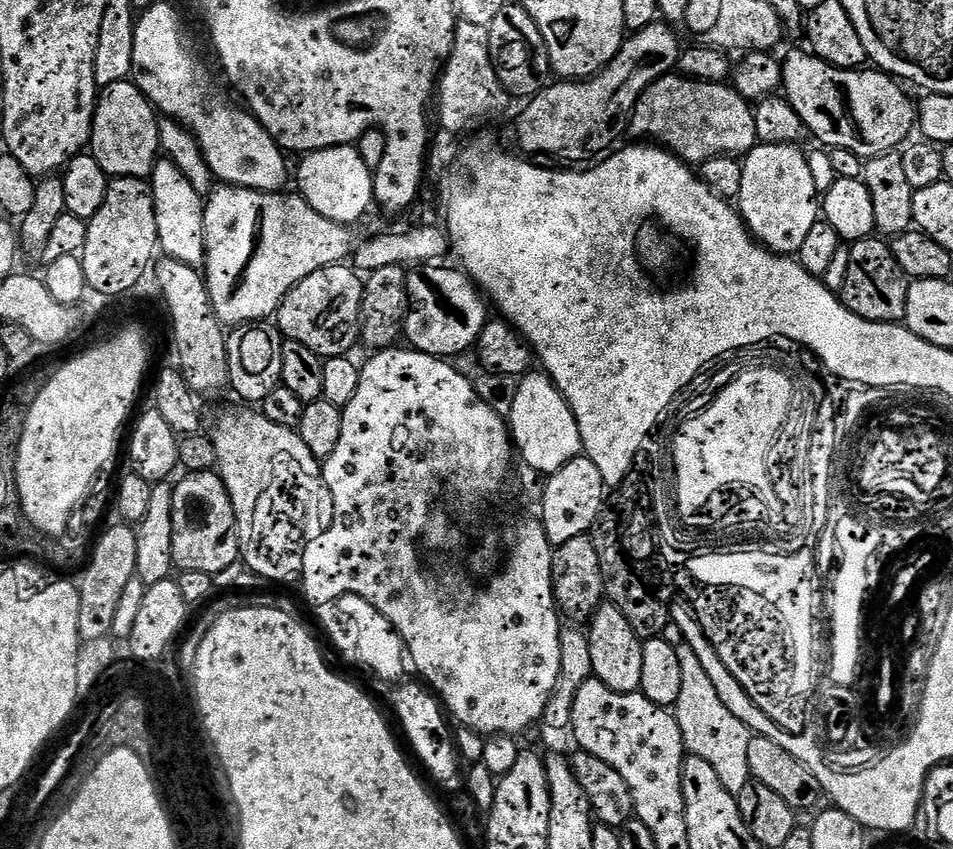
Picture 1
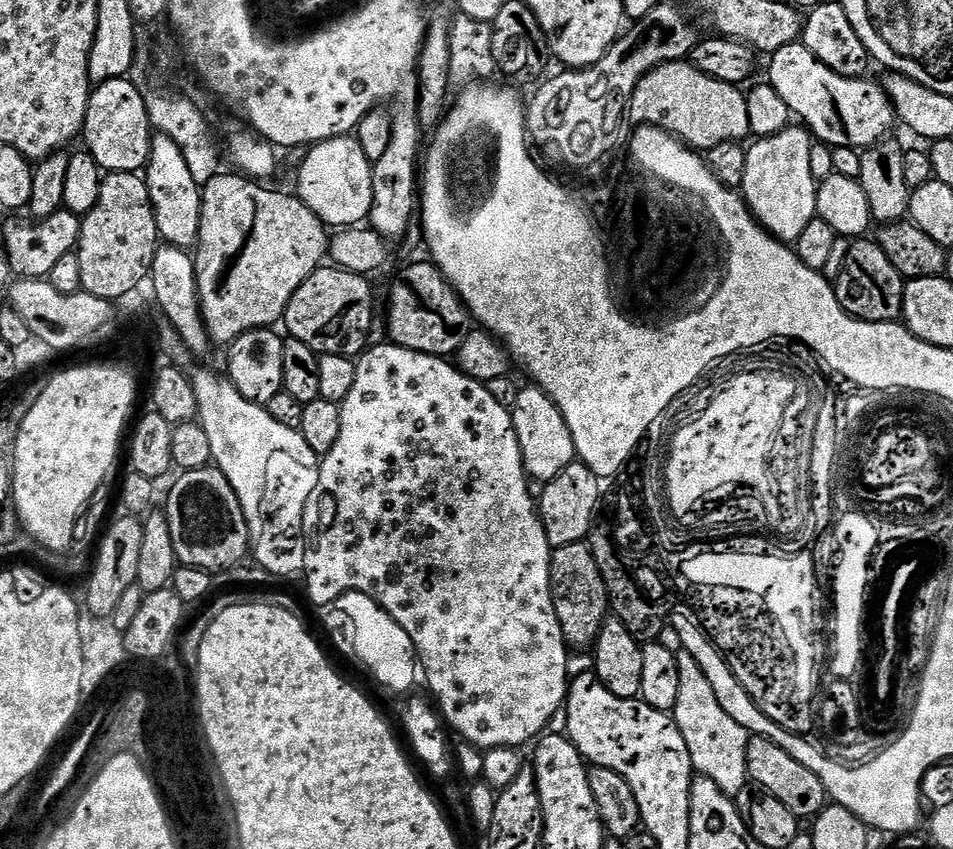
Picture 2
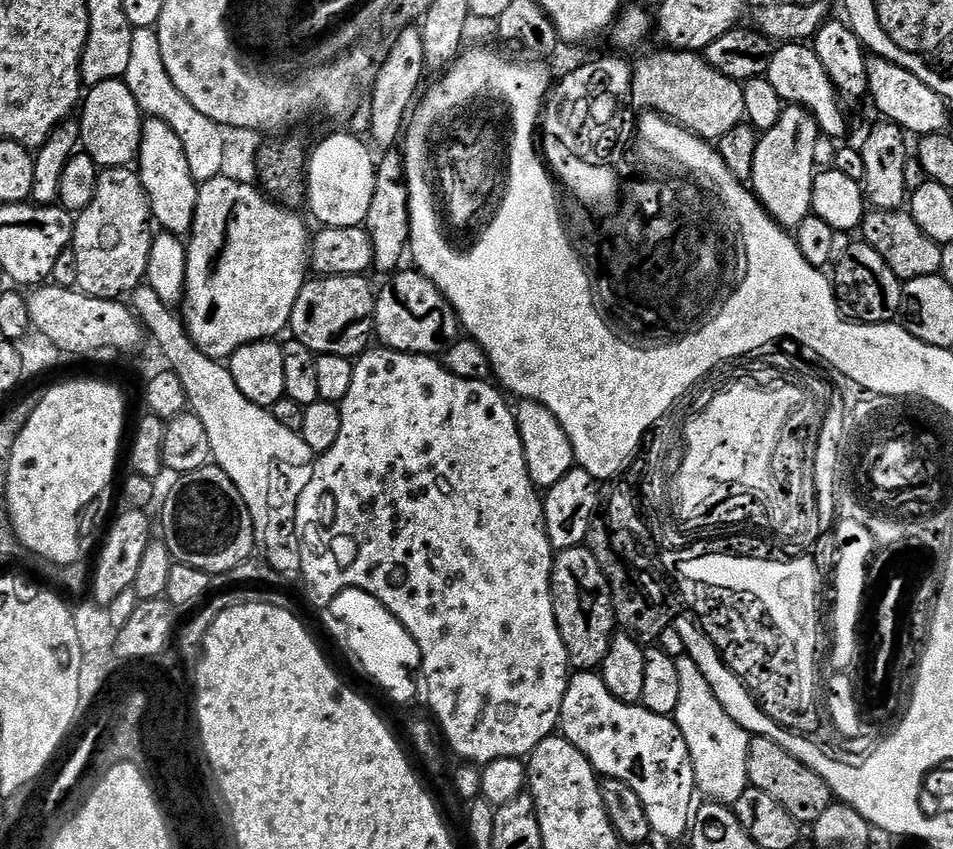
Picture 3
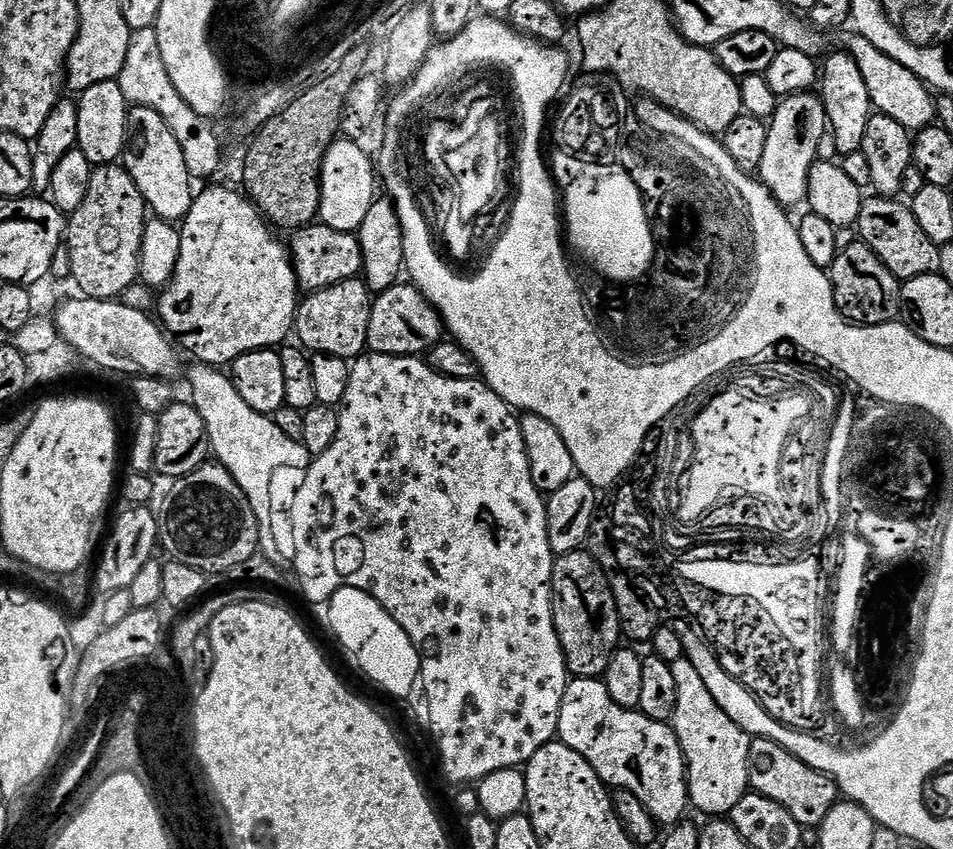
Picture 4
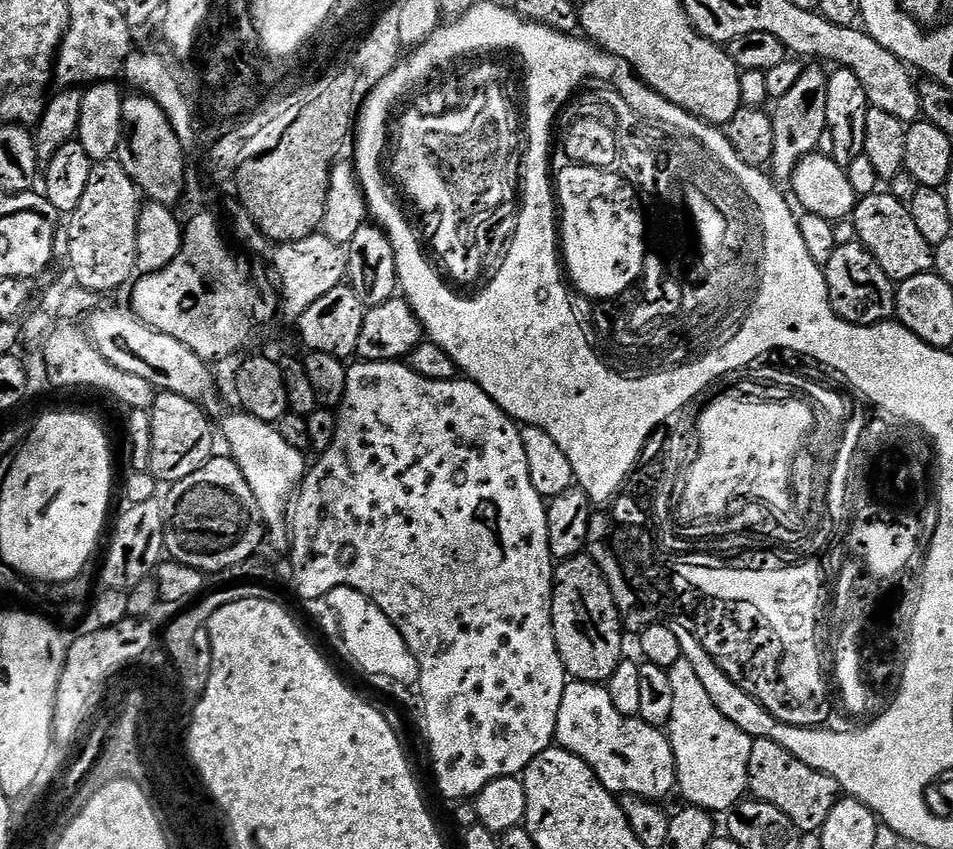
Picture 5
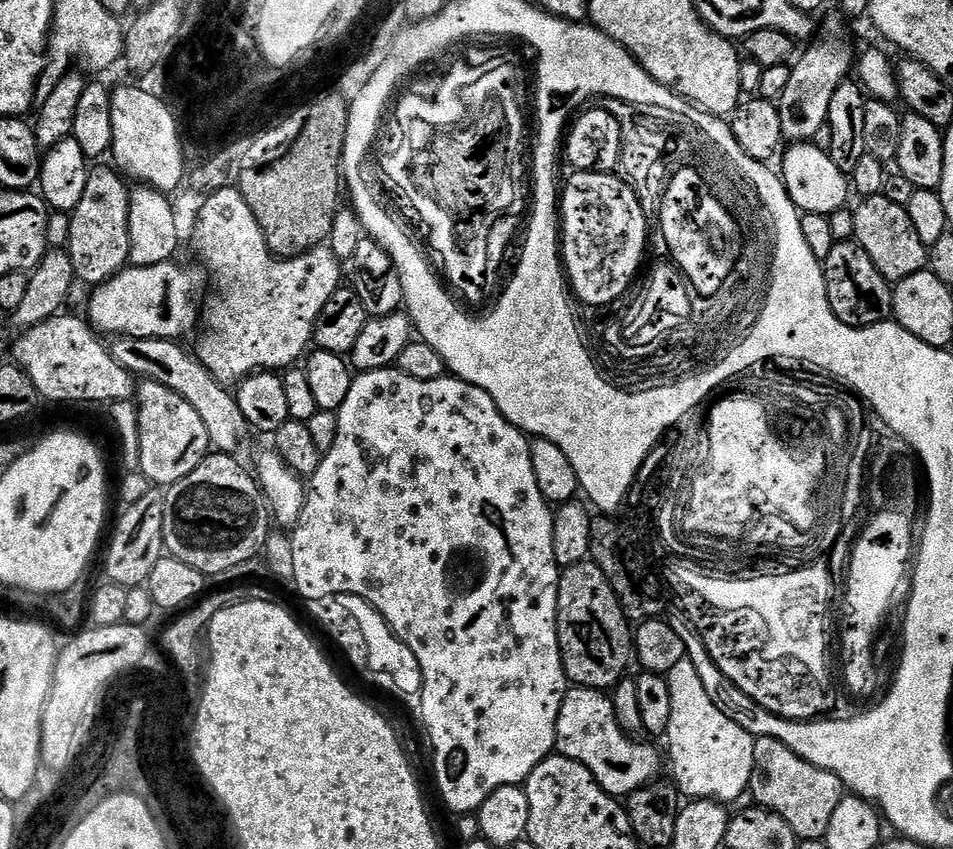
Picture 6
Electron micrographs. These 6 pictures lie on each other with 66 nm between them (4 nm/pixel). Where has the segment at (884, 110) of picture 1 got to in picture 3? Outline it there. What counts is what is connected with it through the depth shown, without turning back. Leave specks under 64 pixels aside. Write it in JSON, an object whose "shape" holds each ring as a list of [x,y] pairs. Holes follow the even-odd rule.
{"shape":[[[807,43],[780,44],[768,67],[766,79],[770,82],[770,86],[774,86],[774,90],[778,90],[780,97],[789,105],[807,108],[820,121],[821,125],[832,124],[830,132],[833,137],[840,138],[840,136],[847,134],[848,120],[844,117],[843,110],[840,109],[841,97],[830,82],[822,62],[818,62],[816,53]]]}

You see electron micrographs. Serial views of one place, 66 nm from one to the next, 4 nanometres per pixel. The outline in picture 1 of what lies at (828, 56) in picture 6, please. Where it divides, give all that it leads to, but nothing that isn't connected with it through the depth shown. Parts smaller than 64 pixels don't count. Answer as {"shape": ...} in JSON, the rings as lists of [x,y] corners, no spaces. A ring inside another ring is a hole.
{"shape":[[[757,143],[743,157],[738,211],[749,232],[770,252],[799,253],[810,226],[821,219],[822,204],[807,160],[805,149],[796,144]]]}

